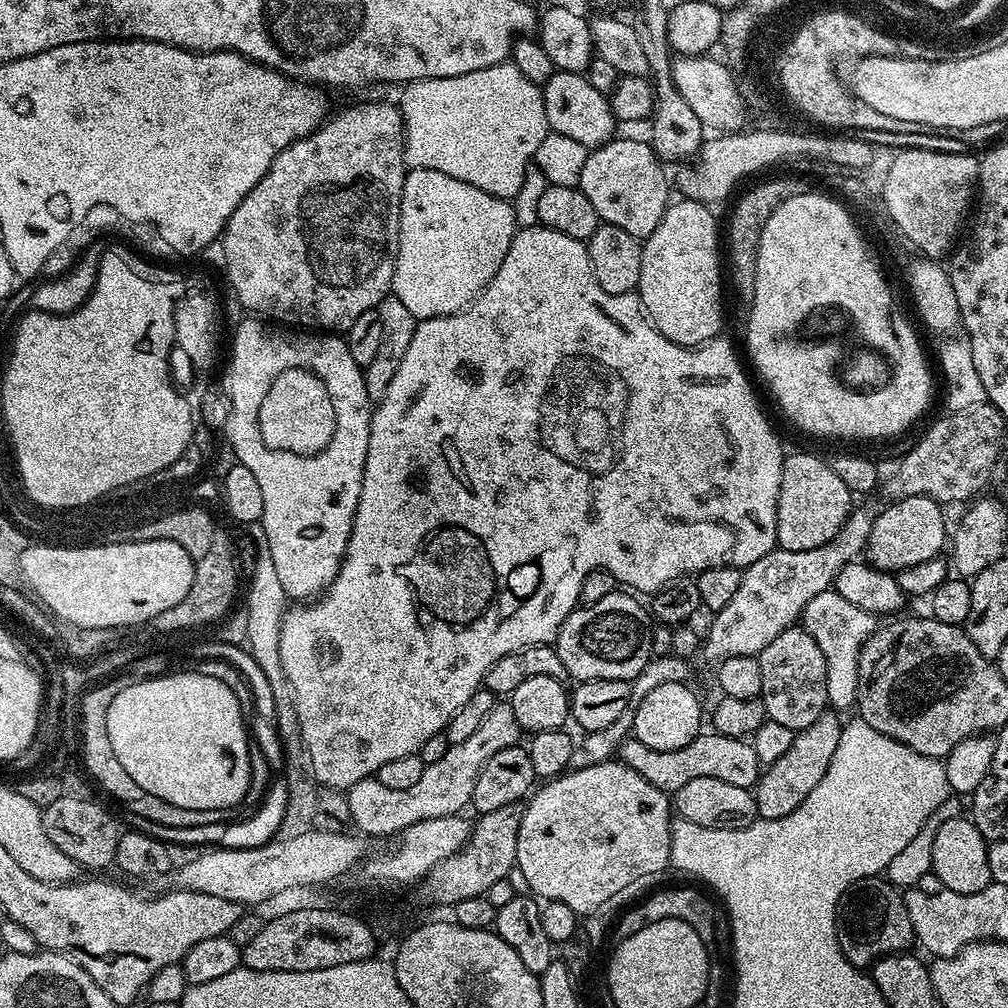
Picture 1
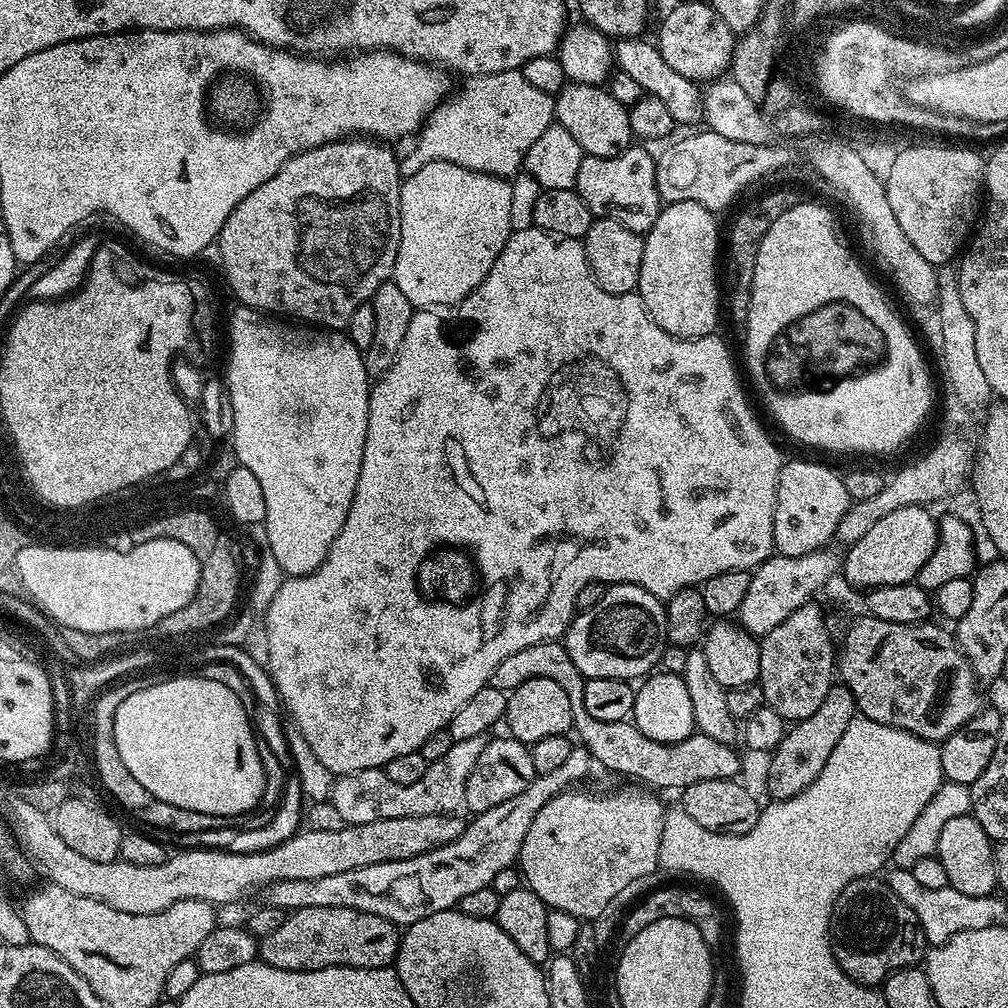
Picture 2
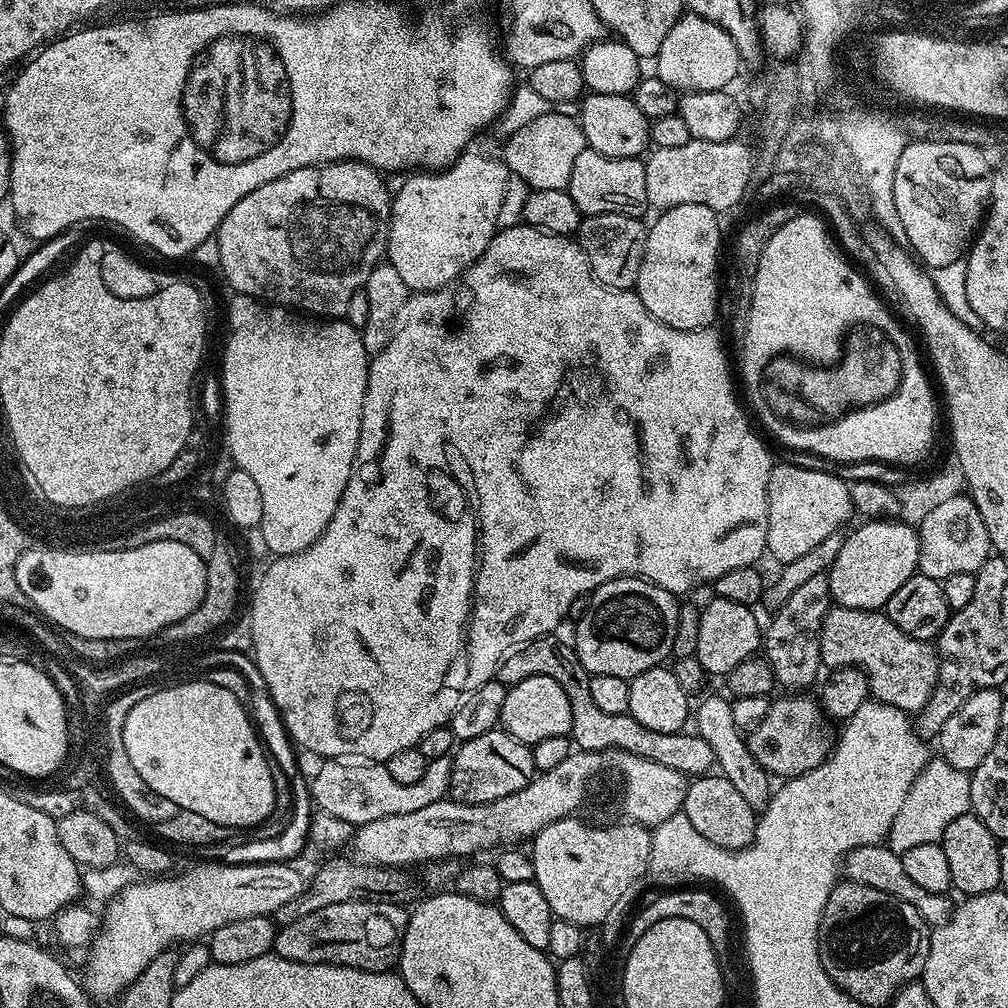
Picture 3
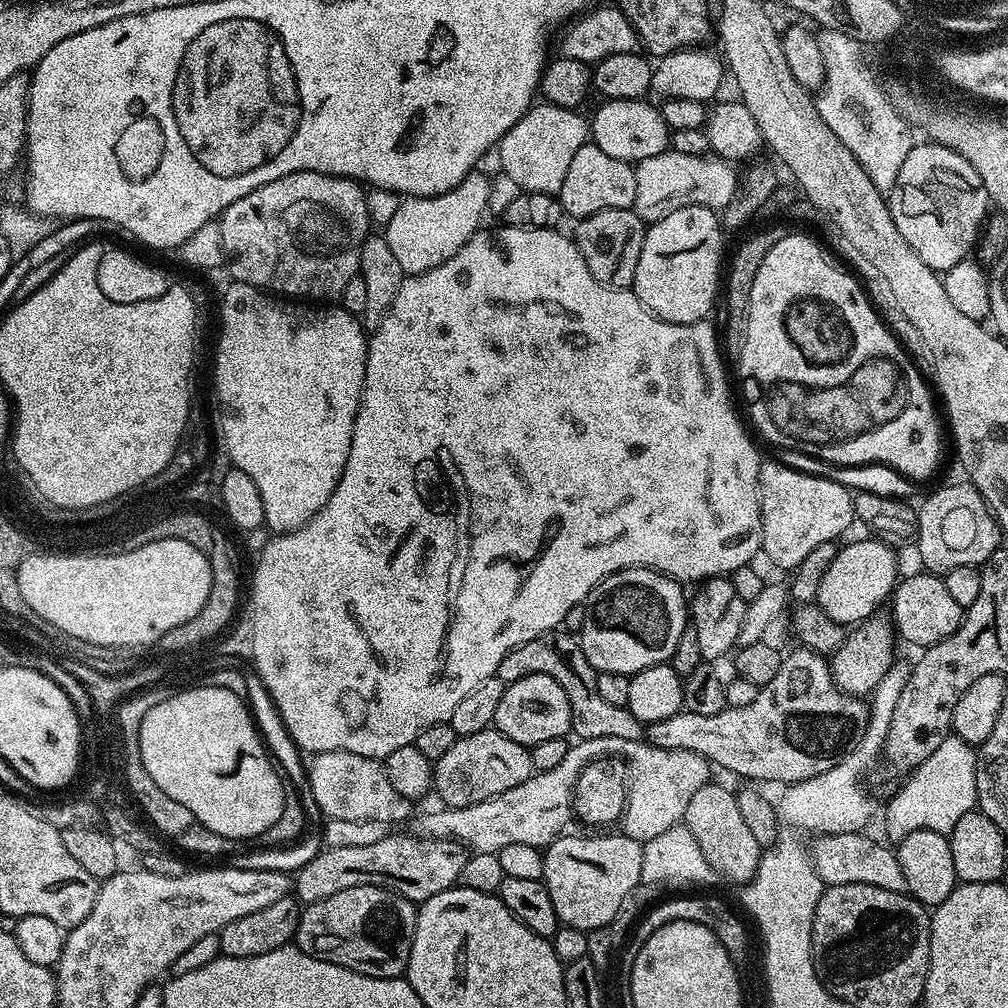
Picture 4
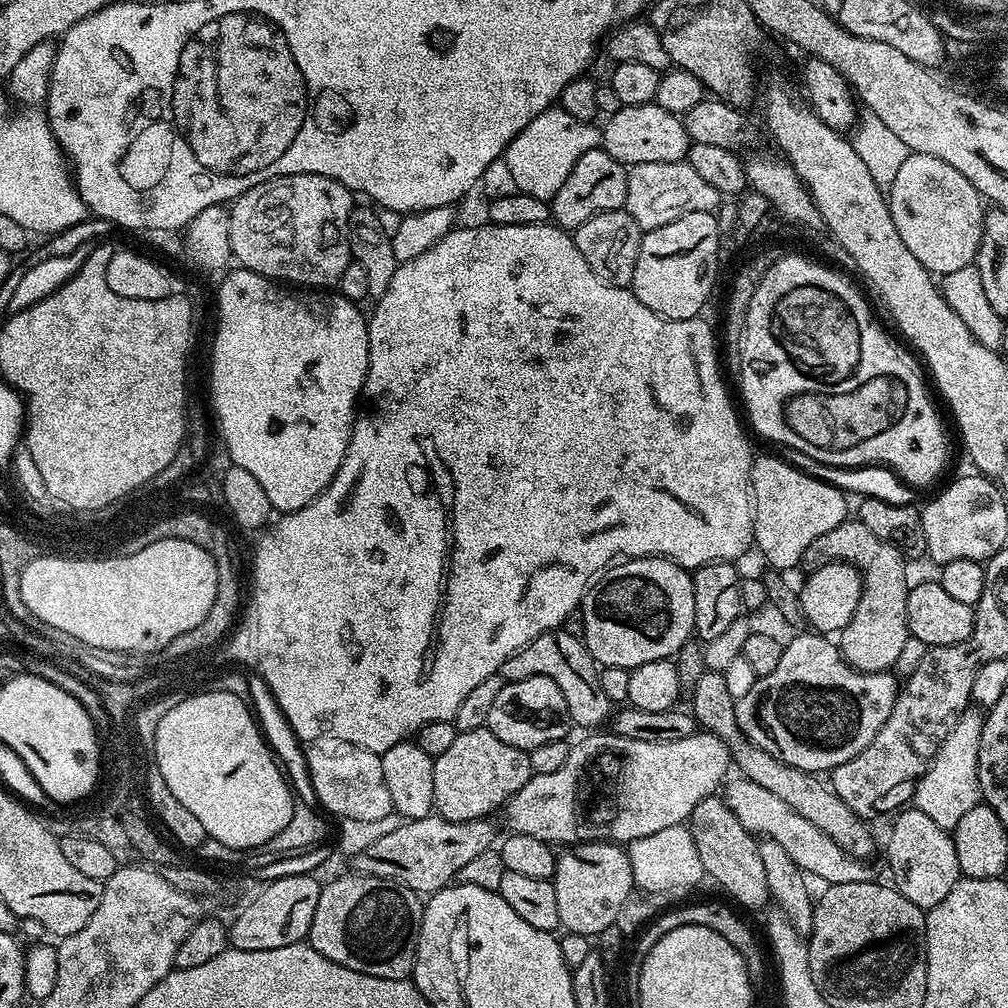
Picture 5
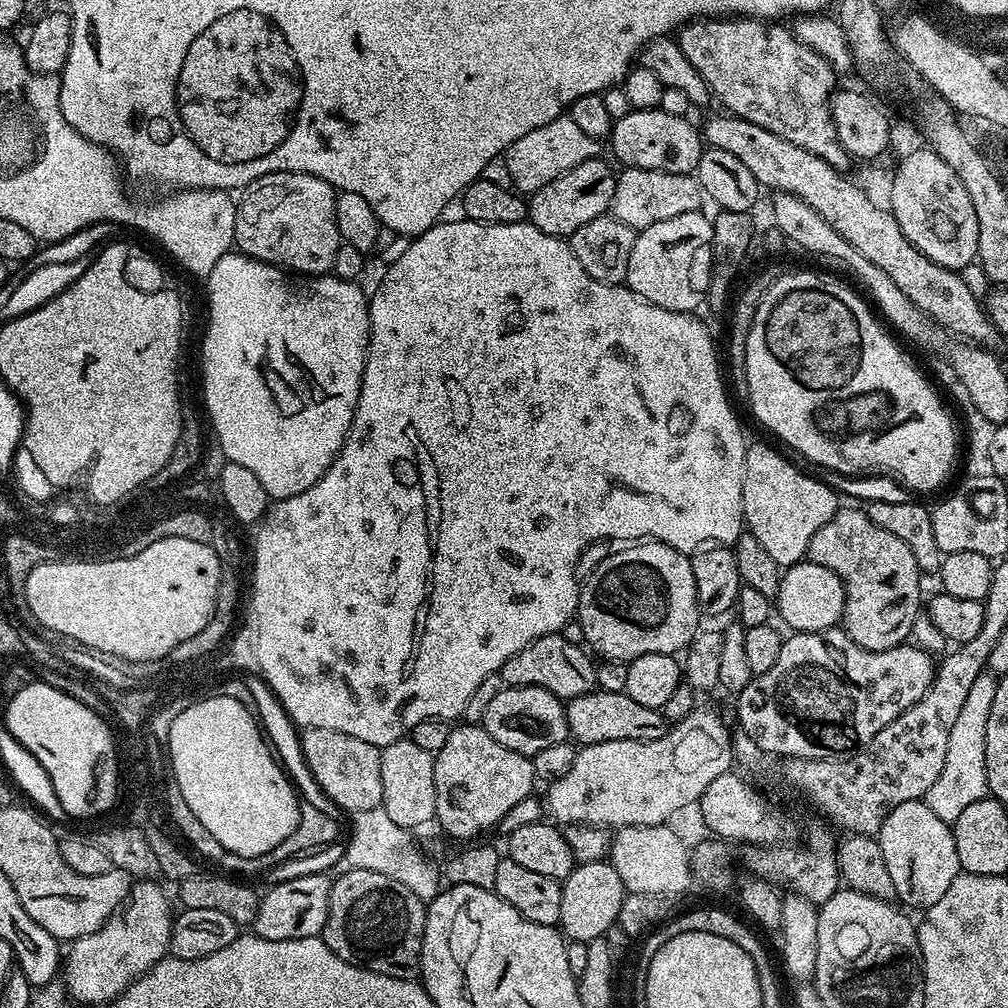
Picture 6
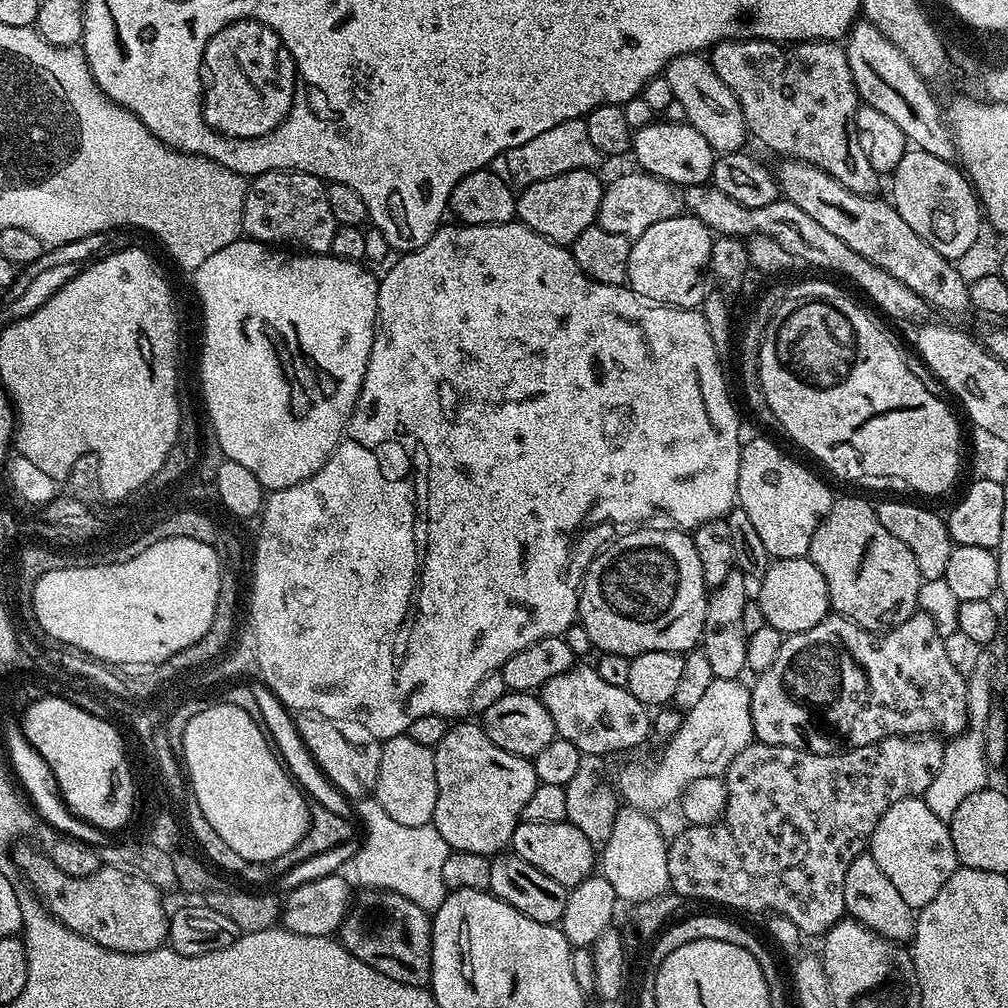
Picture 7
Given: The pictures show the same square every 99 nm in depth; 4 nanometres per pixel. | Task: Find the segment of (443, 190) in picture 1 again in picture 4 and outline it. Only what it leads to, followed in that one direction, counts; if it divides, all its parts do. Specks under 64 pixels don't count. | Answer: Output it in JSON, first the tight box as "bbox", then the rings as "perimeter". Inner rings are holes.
{"bbox":[382,170,491,276],"perimeter":[[[473,170],[462,183],[454,186],[454,190],[450,190],[446,194],[406,196],[399,201],[401,204],[393,210],[388,225],[382,229],[382,235],[384,241],[390,246],[390,251],[394,253],[398,266],[402,266],[405,274],[417,276],[426,270],[434,270],[434,266],[442,266],[442,262],[454,258],[454,254],[458,254],[458,250],[462,250],[462,246],[466,246],[466,242],[470,242],[474,233],[481,231],[482,225],[485,223],[485,221],[483,222],[484,216],[486,217],[488,212],[490,188],[491,179],[488,176],[484,177],[480,170]]]}

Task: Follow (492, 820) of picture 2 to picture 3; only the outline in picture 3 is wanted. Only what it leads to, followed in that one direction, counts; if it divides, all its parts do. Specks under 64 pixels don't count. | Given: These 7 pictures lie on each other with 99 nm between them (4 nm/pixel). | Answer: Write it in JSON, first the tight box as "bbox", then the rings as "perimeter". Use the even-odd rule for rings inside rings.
{"bbox":[82,862,306,1001],"perimeter":[[[208,862],[203,865],[205,868],[196,868],[193,872],[188,872],[185,876],[176,878],[144,878],[139,882],[133,882],[130,886],[126,886],[122,891],[114,897],[113,900],[107,901],[104,912],[104,920],[99,925],[98,931],[95,933],[94,939],[90,945],[90,951],[87,953],[88,965],[84,968],[84,976],[82,975],[82,983],[84,991],[92,997],[93,1001],[100,1000],[115,1001],[120,993],[124,991],[128,985],[134,983],[142,974],[142,970],[146,970],[146,966],[150,966],[150,962],[154,962],[154,958],[158,958],[163,952],[175,949],[175,944],[179,946],[187,945],[189,942],[200,942],[211,936],[214,930],[218,930],[222,926],[226,926],[226,922],[238,922],[238,918],[258,918],[259,916],[272,916],[278,906],[290,902],[293,898],[299,898],[306,887],[306,876],[299,872],[293,865],[288,862],[261,862],[258,864],[225,864],[223,862]]]}

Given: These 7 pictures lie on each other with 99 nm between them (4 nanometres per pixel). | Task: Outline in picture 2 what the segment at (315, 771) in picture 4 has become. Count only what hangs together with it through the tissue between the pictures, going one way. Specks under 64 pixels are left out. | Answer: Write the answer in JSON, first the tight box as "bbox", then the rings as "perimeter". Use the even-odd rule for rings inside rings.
{"bbox":[330,736,486,824],"perimeter":[[[479,736],[473,740],[457,740],[446,750],[443,758],[428,765],[426,774],[418,778],[410,786],[398,786],[398,782],[390,782],[383,768],[363,768],[357,772],[346,772],[337,775],[332,781],[330,803],[342,814],[345,824],[365,824],[378,822],[386,818],[414,818],[426,814],[449,814],[457,811],[464,802],[466,794],[466,778],[470,778],[470,770],[474,770],[474,762],[478,762],[478,754],[482,754],[486,740]]]}

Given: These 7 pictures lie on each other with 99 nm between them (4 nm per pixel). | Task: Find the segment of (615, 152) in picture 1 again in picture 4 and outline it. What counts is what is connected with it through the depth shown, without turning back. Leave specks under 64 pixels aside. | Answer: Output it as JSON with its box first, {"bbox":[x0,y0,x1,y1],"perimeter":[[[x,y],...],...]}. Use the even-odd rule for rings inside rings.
{"bbox":[558,143,636,218],"perimeter":[[[594,143],[584,144],[566,169],[562,190],[558,193],[560,205],[572,218],[583,218],[607,208],[632,208],[635,173],[636,169],[629,161],[610,158],[610,154],[598,150]]]}

